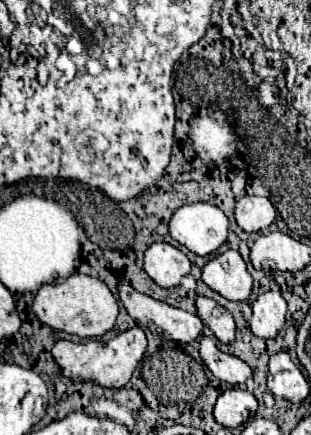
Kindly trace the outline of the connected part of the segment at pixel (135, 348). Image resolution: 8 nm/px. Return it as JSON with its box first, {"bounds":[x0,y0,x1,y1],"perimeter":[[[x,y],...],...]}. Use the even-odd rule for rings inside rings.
{"bounds":[51,327,147,387],"perimeter":[[[131,327],[123,333],[119,333],[117,337],[113,337],[109,343],[101,343],[101,341],[87,341],[87,343],[73,343],[67,339],[59,339],[51,350],[51,354],[59,367],[63,369],[65,377],[73,377],[77,379],[91,379],[101,387],[123,387],[129,383],[135,367],[139,365],[139,361],[143,359],[147,351],[147,337],[145,331],[141,327]]]}

